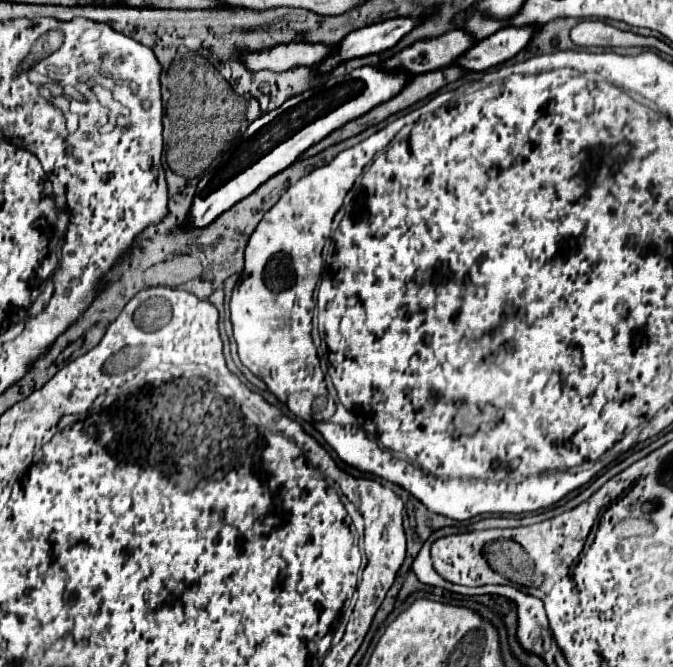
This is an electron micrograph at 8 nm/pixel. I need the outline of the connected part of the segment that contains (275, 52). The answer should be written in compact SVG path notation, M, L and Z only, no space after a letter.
M290 43L288 47L274 47L270 51L246 53L244 63L250 71L270 69L270 71L288 71L298 65L318 65L318 61L326 59L332 53L332 47L326 45L310 45L310 43Z

